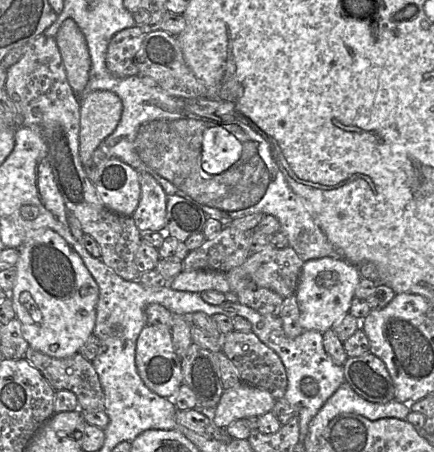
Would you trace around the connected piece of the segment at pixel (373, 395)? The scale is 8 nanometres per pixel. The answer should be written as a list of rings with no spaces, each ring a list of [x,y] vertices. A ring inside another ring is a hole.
[[[368,353],[348,357],[343,365],[345,381],[367,401],[385,404],[395,400],[395,389],[384,362]]]

